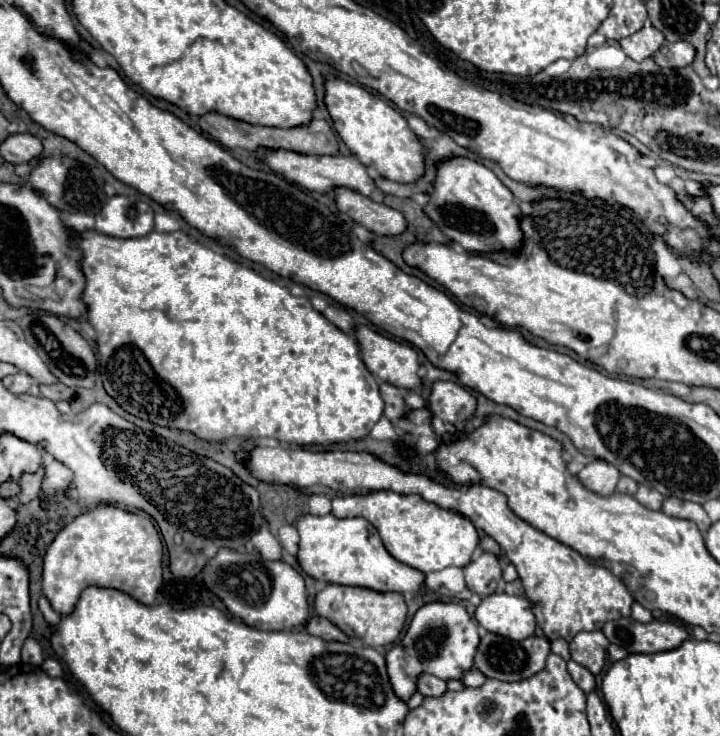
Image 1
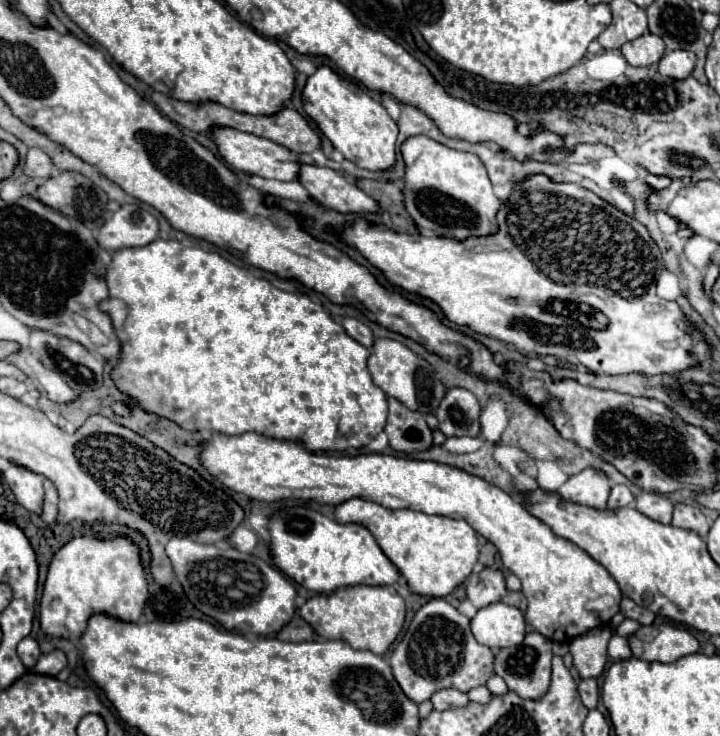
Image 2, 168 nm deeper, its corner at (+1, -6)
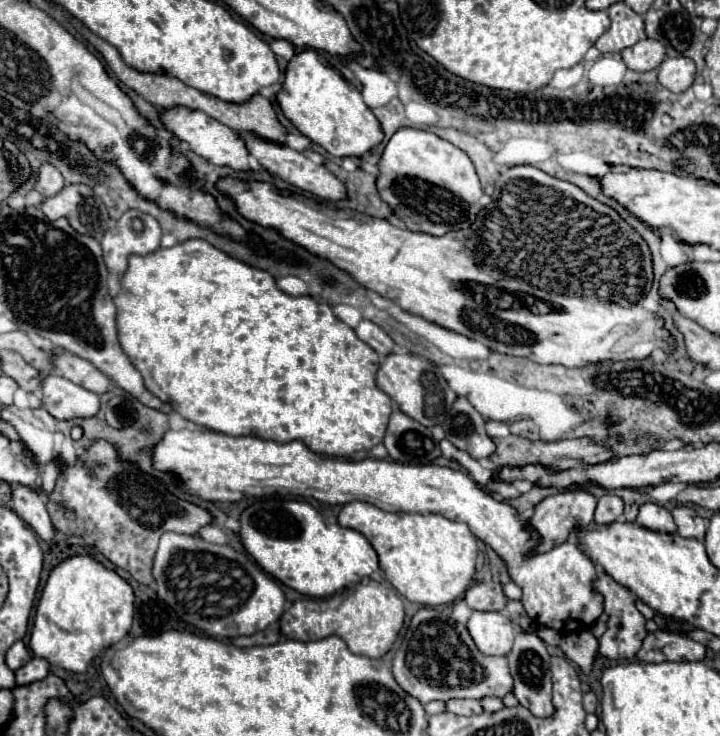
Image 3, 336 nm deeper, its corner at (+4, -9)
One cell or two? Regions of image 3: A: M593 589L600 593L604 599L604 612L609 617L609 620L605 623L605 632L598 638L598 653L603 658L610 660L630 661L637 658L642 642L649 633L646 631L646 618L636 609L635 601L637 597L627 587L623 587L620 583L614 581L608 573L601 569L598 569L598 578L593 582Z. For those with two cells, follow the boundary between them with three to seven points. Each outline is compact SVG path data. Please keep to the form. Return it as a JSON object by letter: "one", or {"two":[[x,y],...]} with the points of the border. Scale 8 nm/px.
{"A":"one"}

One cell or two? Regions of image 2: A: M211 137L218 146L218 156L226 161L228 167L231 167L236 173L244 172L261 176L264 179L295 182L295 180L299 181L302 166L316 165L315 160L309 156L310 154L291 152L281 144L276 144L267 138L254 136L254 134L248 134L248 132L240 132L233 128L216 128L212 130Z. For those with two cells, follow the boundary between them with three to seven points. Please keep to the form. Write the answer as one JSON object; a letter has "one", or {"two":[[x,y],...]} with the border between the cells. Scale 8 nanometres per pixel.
{"A":"one"}

